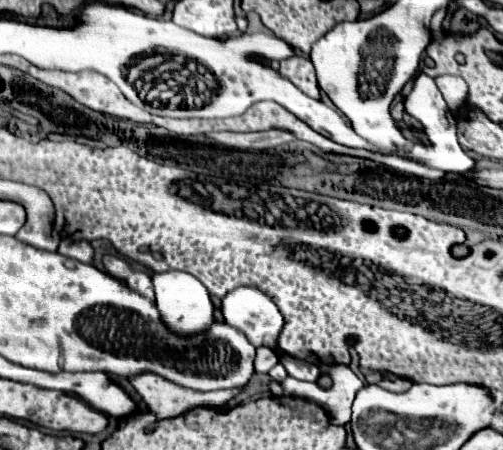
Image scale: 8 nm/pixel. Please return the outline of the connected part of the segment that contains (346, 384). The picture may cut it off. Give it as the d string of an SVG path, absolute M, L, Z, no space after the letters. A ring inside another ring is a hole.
M335 365L329 373L333 387L321 388L316 382L299 381L287 376L281 383L284 395L299 397L323 408L333 425L347 425L351 419L351 407L355 393L359 391L359 379L347 365Z

